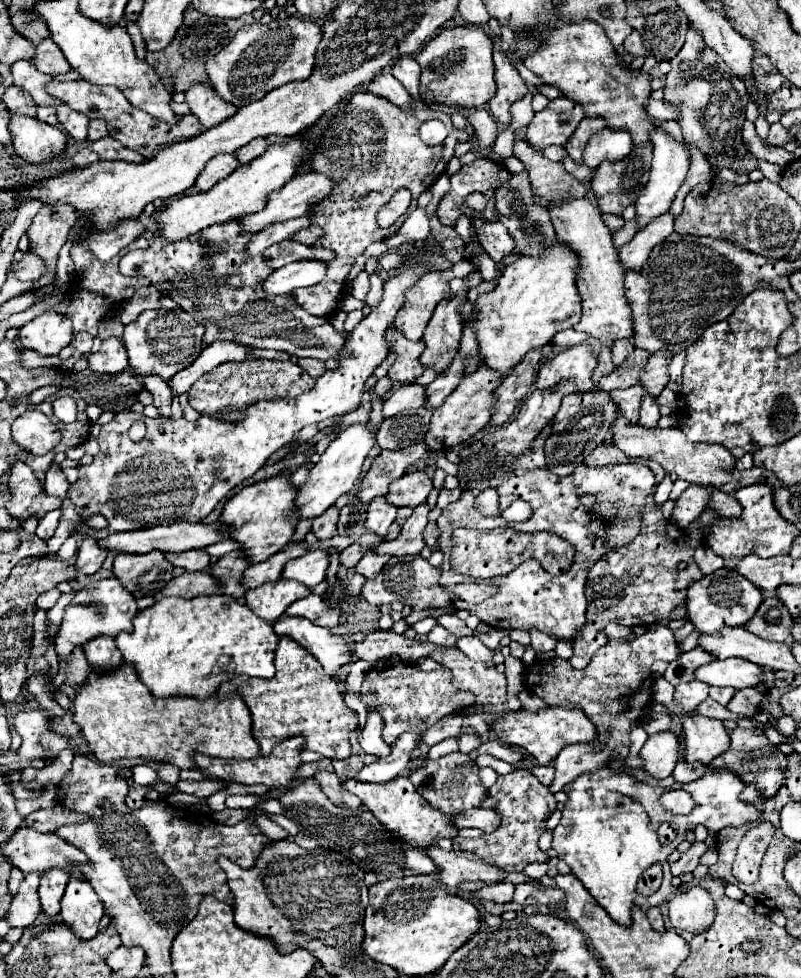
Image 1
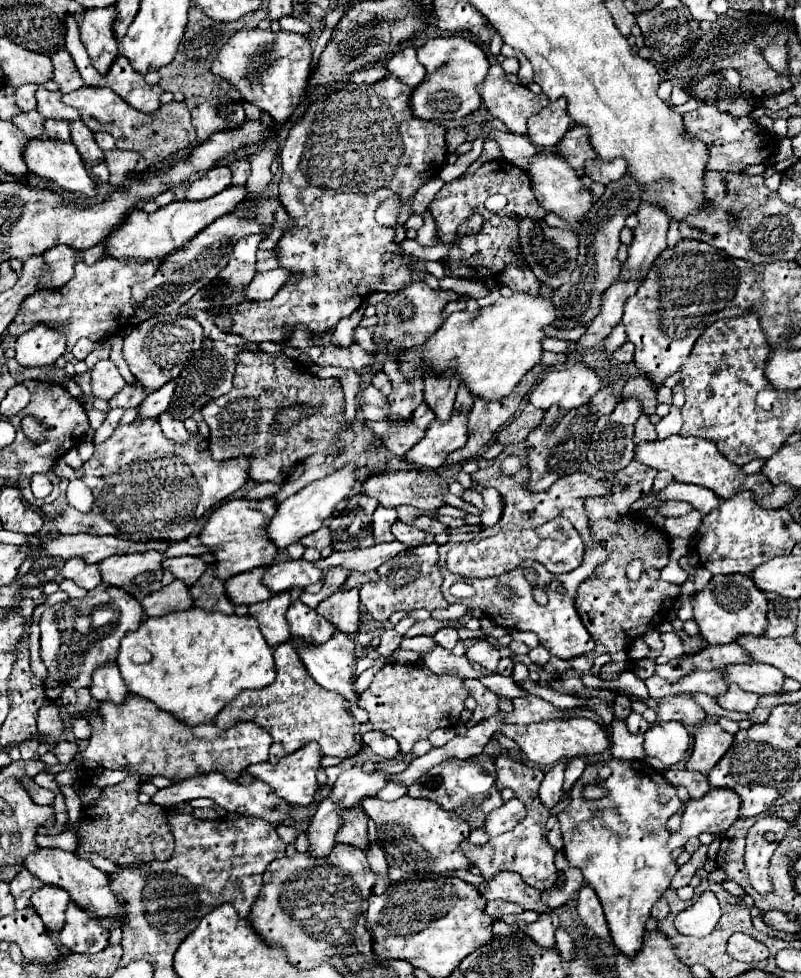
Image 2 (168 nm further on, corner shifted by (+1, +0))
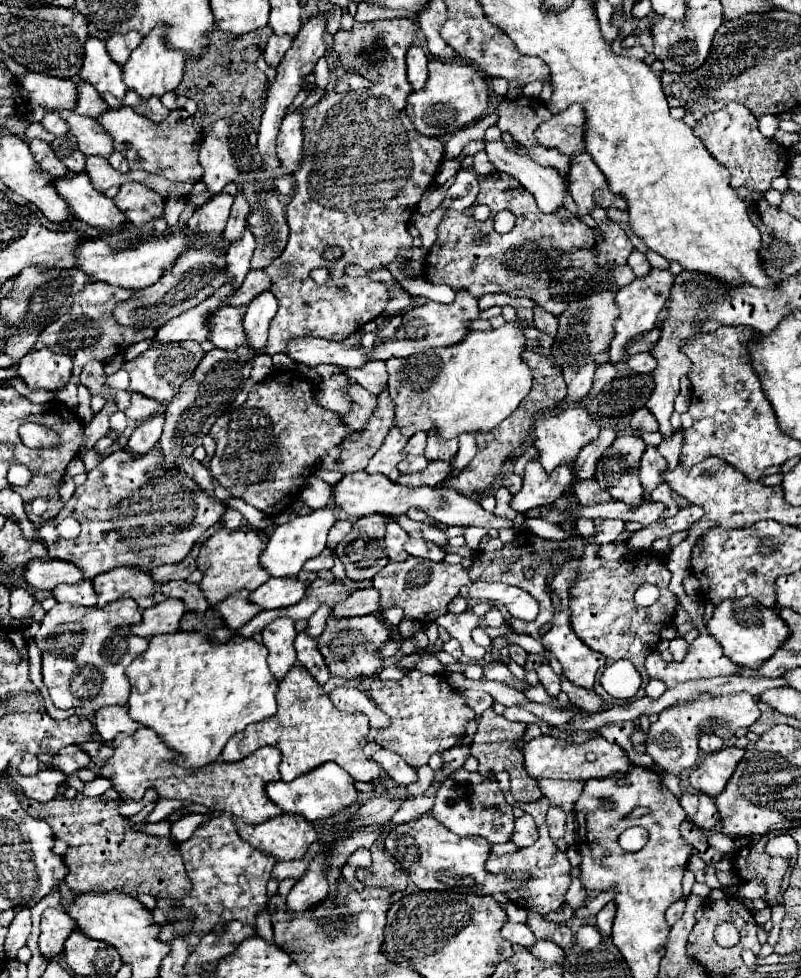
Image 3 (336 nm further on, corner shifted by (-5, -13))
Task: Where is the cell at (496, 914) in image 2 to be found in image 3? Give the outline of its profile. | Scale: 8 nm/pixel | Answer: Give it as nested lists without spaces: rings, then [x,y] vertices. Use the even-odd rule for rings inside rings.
[[[506,922],[500,930],[500,934],[512,942],[512,944],[520,944],[520,946],[532,946],[536,942],[532,930],[526,924],[516,924],[516,922]]]

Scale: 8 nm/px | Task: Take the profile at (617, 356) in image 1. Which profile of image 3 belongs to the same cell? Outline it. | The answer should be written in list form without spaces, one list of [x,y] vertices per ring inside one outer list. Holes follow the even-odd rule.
[[[648,352],[634,354],[634,356],[628,358],[628,368],[632,372],[638,372],[638,374],[648,374],[648,372],[652,372],[656,368],[656,360]]]

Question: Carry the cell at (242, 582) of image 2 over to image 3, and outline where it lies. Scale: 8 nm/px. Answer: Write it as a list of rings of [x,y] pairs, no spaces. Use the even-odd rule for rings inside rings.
[[[240,590],[240,592],[228,596],[220,604],[216,604],[216,608],[222,614],[222,618],[230,630],[240,630],[242,624],[246,624],[250,618],[254,618],[262,610],[260,606],[254,606],[254,602],[250,602],[248,590]]]

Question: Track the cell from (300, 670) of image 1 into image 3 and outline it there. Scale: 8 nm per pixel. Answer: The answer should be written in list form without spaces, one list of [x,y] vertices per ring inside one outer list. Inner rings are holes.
[[[292,666],[288,674],[280,680],[278,684],[278,712],[262,722],[250,724],[246,730],[234,734],[228,744],[222,750],[222,760],[224,762],[234,762],[242,760],[248,754],[252,754],[256,748],[272,744],[282,752],[282,762],[280,762],[280,776],[284,782],[294,780],[296,776],[332,760],[338,766],[342,766],[354,780],[370,782],[380,776],[380,766],[374,760],[368,760],[362,752],[366,746],[366,736],[368,736],[368,718],[364,714],[350,714],[338,710],[322,686],[314,682],[310,672],[302,666]]]

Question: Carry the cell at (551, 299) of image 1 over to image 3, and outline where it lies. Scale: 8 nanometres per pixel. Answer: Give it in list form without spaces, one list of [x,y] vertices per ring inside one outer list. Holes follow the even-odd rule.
[[[516,318],[506,322],[496,330],[470,330],[462,342],[446,348],[430,348],[422,354],[414,354],[408,358],[392,358],[386,362],[388,368],[388,392],[396,402],[396,426],[404,436],[412,436],[418,430],[436,428],[444,440],[460,436],[464,432],[488,432],[498,426],[504,418],[508,418],[522,398],[532,388],[534,376],[528,364],[522,360],[522,352],[526,350],[526,322]]]

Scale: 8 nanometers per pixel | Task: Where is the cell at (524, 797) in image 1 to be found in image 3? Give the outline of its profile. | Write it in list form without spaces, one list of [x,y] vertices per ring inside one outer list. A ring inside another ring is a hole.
[[[498,772],[494,776],[500,784],[500,790],[504,792],[504,798],[508,804],[512,806],[520,806],[524,812],[532,814],[534,820],[536,820],[536,826],[538,826],[538,840],[528,846],[528,848],[520,848],[516,852],[510,852],[510,854],[504,854],[504,856],[492,856],[488,858],[486,862],[486,870],[490,870],[490,874],[530,874],[530,878],[526,882],[522,882],[522,886],[518,890],[512,890],[512,892],[504,892],[504,896],[508,900],[512,900],[514,904],[520,904],[522,908],[530,908],[530,910],[536,910],[540,914],[548,914],[548,912],[554,912],[560,908],[560,904],[564,904],[564,896],[566,896],[566,890],[570,886],[570,862],[568,862],[568,856],[566,852],[558,850],[554,840],[548,836],[548,826],[546,826],[546,810],[550,806],[548,798],[542,796],[538,802],[516,802],[514,796],[510,794],[510,776],[506,772]]]

